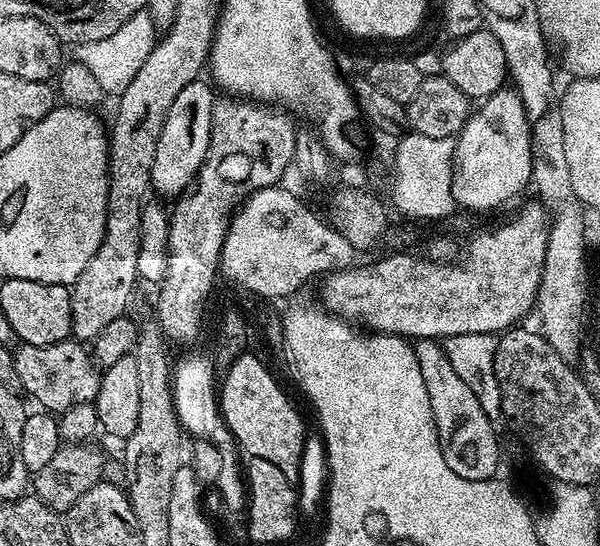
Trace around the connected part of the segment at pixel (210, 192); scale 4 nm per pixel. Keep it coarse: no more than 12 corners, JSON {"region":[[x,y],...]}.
{"region":[[217,99],[155,315],[191,345],[232,217],[296,159],[287,111]]}

